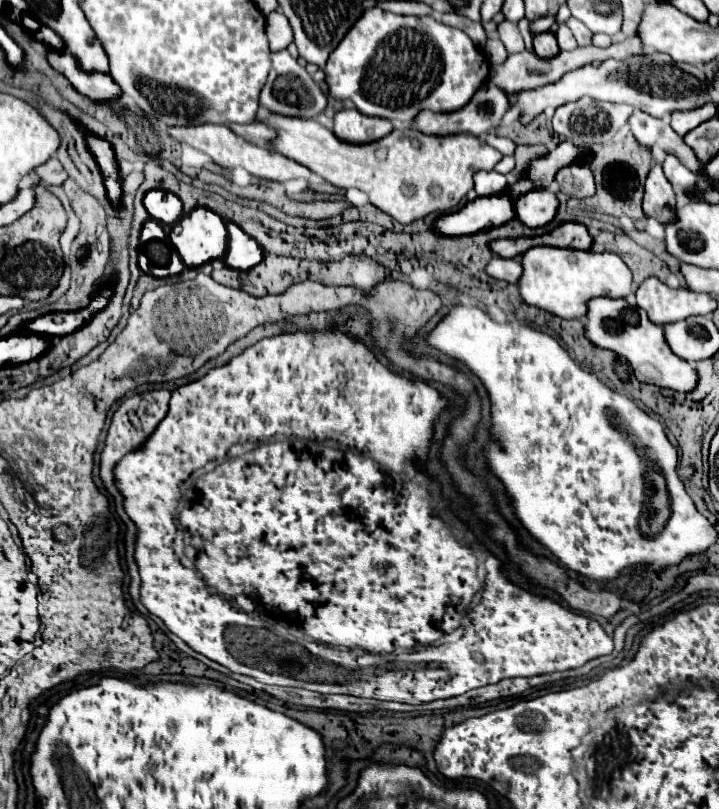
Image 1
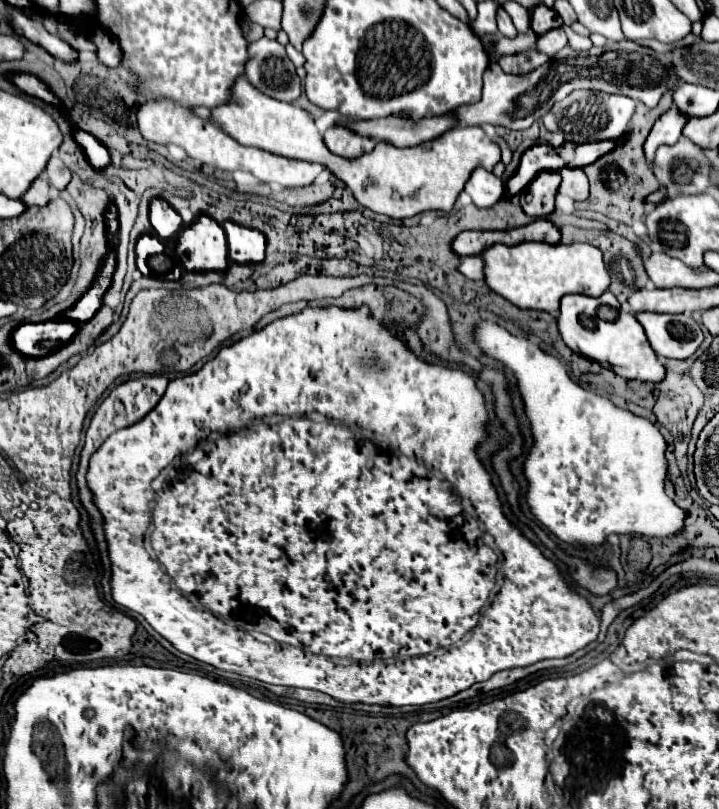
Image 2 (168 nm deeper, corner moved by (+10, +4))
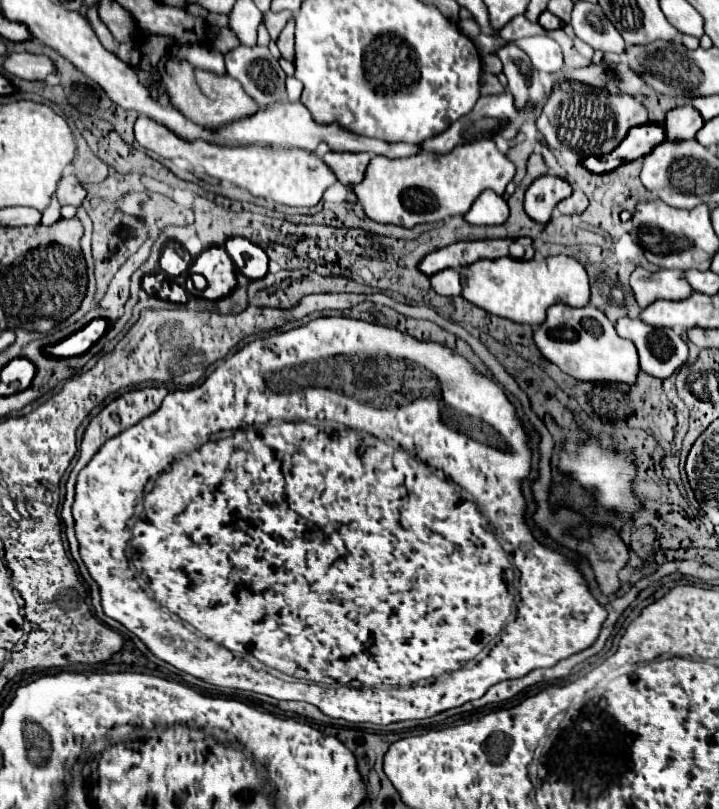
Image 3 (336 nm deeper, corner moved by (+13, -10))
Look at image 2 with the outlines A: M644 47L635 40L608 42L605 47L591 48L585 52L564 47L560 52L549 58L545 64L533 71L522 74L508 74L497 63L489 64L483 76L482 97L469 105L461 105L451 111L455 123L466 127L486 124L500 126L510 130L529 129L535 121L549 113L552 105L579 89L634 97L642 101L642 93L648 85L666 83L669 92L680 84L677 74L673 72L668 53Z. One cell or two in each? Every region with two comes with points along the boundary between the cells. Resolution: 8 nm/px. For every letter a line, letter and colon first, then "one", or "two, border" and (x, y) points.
A: one

